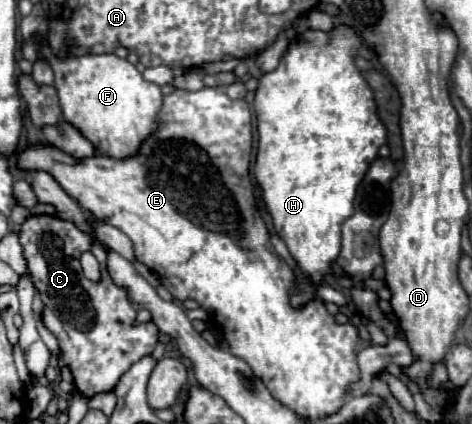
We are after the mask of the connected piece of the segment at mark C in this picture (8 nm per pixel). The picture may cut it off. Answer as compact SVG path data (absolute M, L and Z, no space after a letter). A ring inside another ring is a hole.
M39 214L39 216L29 216L23 224L21 224L21 236L19 242L23 244L25 250L25 258L29 264L29 274L31 280L35 284L35 288L41 292L43 302L45 302L45 310L41 314L43 324L55 334L55 338L59 340L59 346L63 350L63 358L73 374L75 386L81 394L85 394L87 398L101 394L101 392L111 392L115 388L115 384L119 382L119 378L129 370L131 364L135 364L137 360L141 360L143 356L149 356L159 340L159 330L153 322L145 322L141 326L133 326L133 320L137 318L137 310L131 304L127 290L117 286L109 272L107 272L107 254L109 250L105 248L103 242L99 242L97 238L93 238L89 232L83 232L81 228L77 228L73 222L69 220L61 220L59 216L47 216L47 214ZM83 252L91 252L99 264L101 264L101 282L91 282L83 276L83 268L81 268L81 254Z

